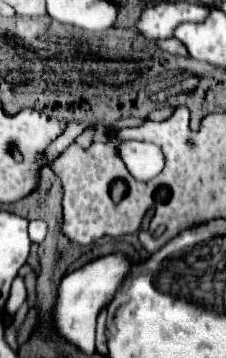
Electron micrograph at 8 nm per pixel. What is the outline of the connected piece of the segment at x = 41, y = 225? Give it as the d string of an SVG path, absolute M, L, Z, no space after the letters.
M32 220L29 222L28 233L32 242L40 244L46 238L46 232L48 232L48 224L44 220Z

